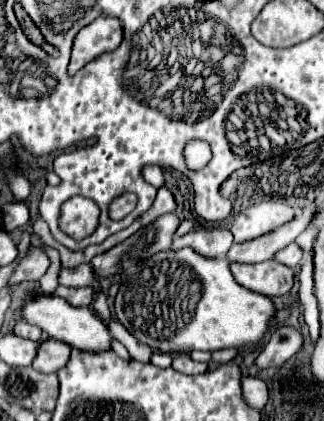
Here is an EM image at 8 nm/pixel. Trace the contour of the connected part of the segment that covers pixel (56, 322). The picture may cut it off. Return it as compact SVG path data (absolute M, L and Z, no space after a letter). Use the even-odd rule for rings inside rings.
M30 296L24 300L22 306L22 318L28 324L38 326L42 332L46 332L54 340L62 340L74 348L80 350L106 350L110 348L110 332L108 326L90 310L90 308L74 308L66 304L66 300L58 296Z

